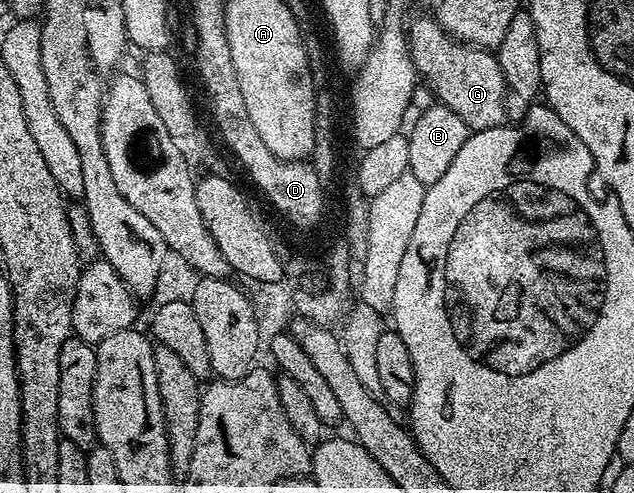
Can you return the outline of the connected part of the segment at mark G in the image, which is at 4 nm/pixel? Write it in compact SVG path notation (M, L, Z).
M432 17L418 19L408 27L408 42L410 45L410 58L414 60L414 70L428 86L434 90L434 99L443 103L464 125L468 125L471 132L492 129L503 126L507 122L506 114L506 82L504 73L498 64L497 54L493 50L481 47L472 47L449 35Z

